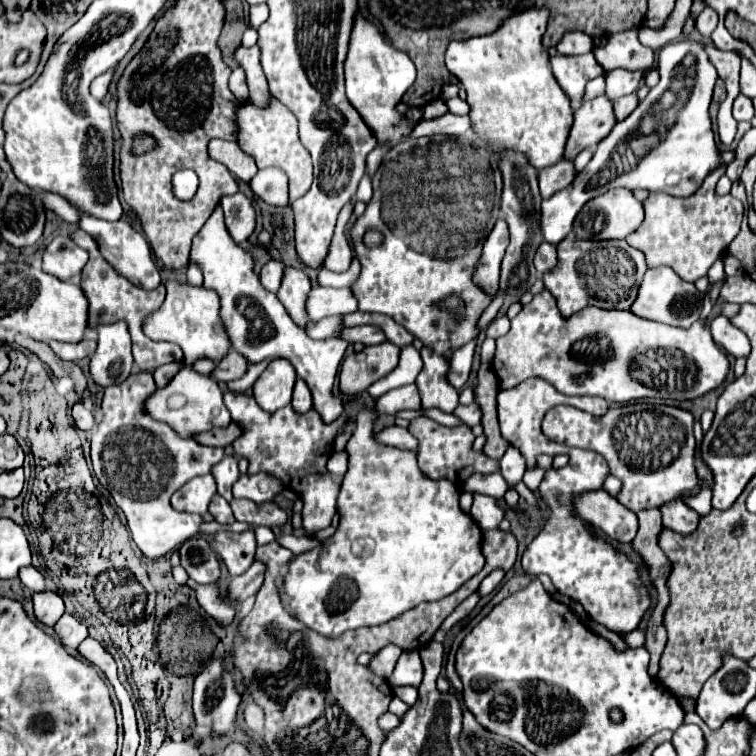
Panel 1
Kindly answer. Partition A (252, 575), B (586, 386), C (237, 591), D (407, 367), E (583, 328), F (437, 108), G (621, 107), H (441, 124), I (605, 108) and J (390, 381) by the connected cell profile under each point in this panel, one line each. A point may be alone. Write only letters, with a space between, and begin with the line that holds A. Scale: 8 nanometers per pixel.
A C
B E
D J
F
G
H
I

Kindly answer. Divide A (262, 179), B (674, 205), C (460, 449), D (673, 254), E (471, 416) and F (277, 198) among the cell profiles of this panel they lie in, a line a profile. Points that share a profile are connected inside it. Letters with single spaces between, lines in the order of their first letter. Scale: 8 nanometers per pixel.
A F
B D
C
E

